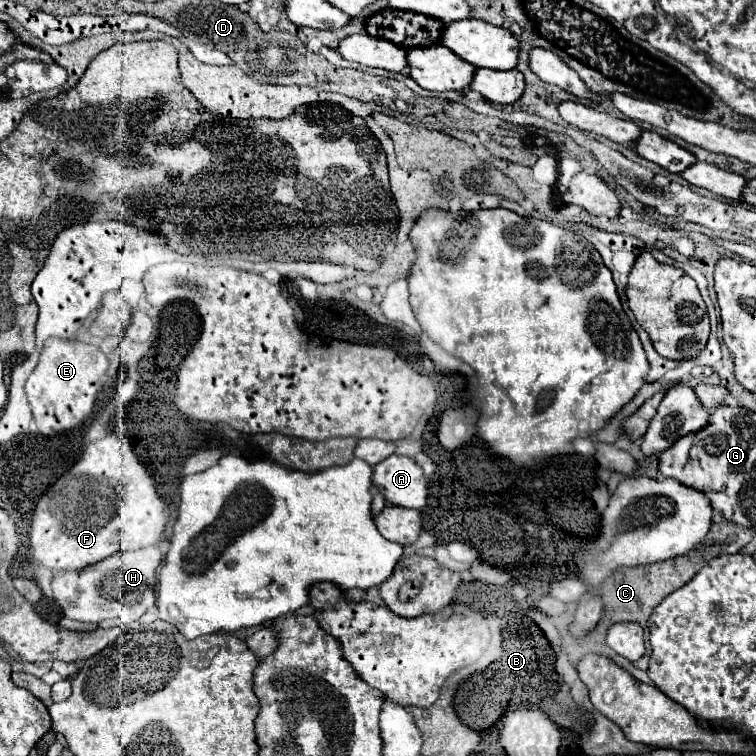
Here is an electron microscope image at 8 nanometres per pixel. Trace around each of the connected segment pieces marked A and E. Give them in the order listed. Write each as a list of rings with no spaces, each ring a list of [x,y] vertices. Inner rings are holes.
[[[392,454],[374,466],[374,486],[396,506],[422,510],[428,498],[428,480],[414,458]]]
[[[60,338],[44,342],[40,362],[26,382],[26,394],[42,436],[54,436],[70,430],[90,416],[108,364],[108,358],[92,344]]]

